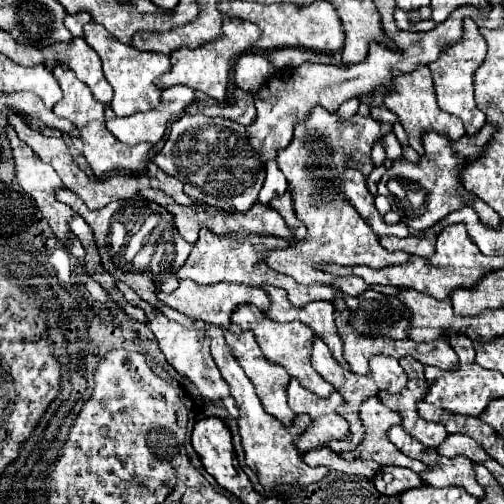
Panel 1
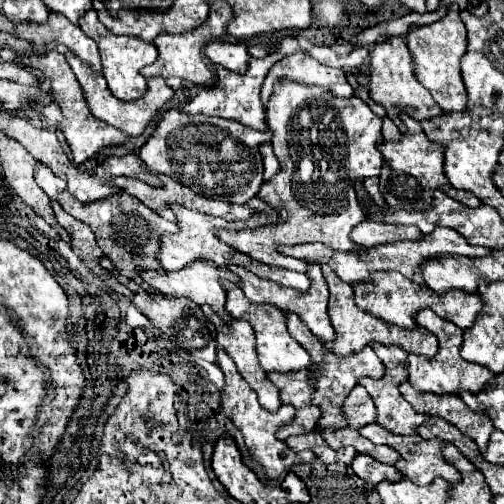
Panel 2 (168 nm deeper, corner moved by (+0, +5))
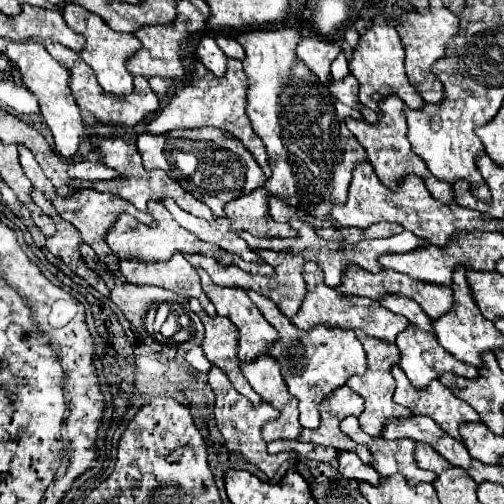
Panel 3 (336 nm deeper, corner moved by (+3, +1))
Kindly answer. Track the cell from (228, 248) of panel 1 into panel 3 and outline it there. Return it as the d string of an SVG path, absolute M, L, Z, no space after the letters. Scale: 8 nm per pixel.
M150 201L148 203L148 213L152 215L154 223L156 225L144 225L140 221L136 221L134 217L122 213L116 223L110 227L110 233L106 233L106 243L108 247L112 249L112 253L118 257L118 259L130 259L130 257L138 257L142 261L168 261L176 251L180 253L202 253L202 255L212 255L216 257L218 261L222 261L224 265L238 265L242 271L246 273L262 273L262 275L270 275L274 273L274 269L270 269L270 265L266 263L246 263L242 261L238 255L232 255L212 243L204 243L200 241L194 233L186 231L184 227L180 227L178 223L172 221L170 213L166 211L166 207L160 203L160 201Z

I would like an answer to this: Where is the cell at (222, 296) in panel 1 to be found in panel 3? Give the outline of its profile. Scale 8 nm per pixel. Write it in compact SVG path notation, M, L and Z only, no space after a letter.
M174 253L168 261L156 261L156 263L144 263L138 259L124 259L120 261L120 273L130 283L140 285L156 285L168 291L174 291L176 295L188 299L196 297L202 305L202 309L214 317L216 309L212 301L206 297L206 293L200 287L200 277L196 269L184 259L182 253Z

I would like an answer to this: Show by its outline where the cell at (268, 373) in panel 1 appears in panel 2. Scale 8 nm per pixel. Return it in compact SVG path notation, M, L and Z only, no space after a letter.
M233 319L227 325L219 327L217 343L227 351L227 355L235 361L237 369L251 385L251 389L259 395L261 407L275 413L283 403L279 399L279 387L267 377L267 371L261 369L255 349L255 333L247 321Z

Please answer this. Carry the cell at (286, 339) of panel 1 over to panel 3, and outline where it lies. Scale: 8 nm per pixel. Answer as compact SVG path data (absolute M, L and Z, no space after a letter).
M196 267L196 271L198 271L200 279L202 279L202 289L204 289L204 293L208 295L208 299L210 299L210 301L214 303L214 307L216 307L216 313L228 317L228 319L236 325L238 333L240 333L240 337L238 337L238 359L240 359L240 361L252 361L252 357L258 357L258 355L264 353L264 349L270 349L270 345L276 341L276 335L278 335L278 333L276 333L276 329L262 317L260 309L248 299L248 295L246 295L242 289L214 285L212 279L204 273L202 267Z

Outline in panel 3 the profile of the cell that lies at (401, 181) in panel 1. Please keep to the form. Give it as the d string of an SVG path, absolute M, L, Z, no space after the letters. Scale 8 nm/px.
M390 95L390 97L382 97L382 101L378 101L378 107L380 107L380 121L376 125L370 125L366 121L358 121L358 119L352 119L348 117L346 119L346 125L348 129L352 131L352 135L358 139L358 143L366 149L366 157L370 159L372 167L376 169L376 175L380 177L380 181L390 187L390 189L396 189L398 187L398 181L408 175L408 173L414 173L418 175L424 183L426 183L426 189L434 195L434 199L442 201L442 203L452 203L452 187L440 179L436 179L430 169L426 167L426 163L410 149L410 143L408 143L408 137L406 137L406 119L402 117L402 107L404 107L404 101L398 101L398 97Z

